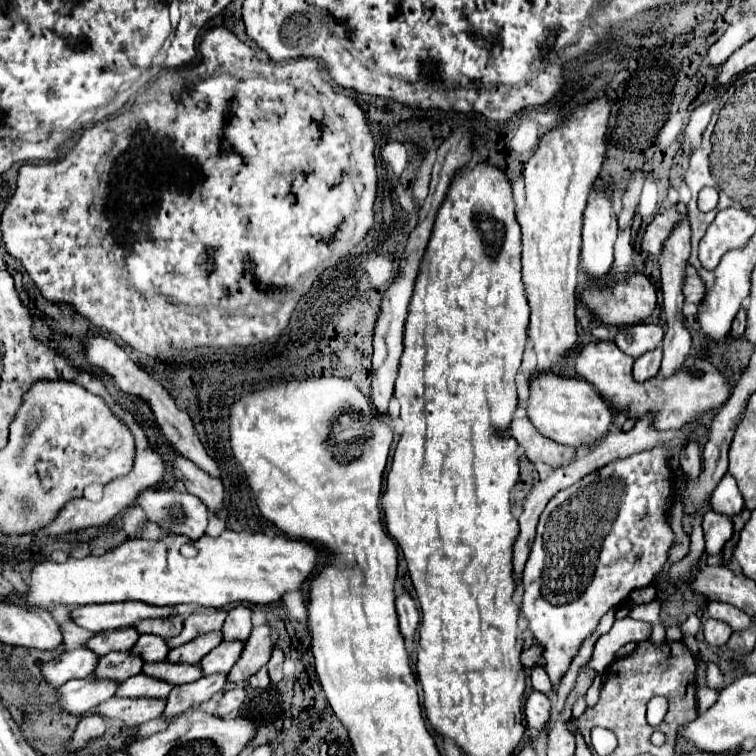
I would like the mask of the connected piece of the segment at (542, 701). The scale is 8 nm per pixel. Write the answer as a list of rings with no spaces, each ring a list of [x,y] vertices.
[[[531,692],[527,698],[527,704],[525,704],[525,716],[527,716],[527,726],[541,732],[551,718],[549,698],[541,692]]]

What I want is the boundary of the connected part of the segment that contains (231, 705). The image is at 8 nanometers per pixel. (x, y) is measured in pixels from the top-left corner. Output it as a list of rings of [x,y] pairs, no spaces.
[[[235,686],[229,692],[225,692],[225,696],[221,698],[221,702],[217,706],[217,716],[229,716],[229,714],[237,712],[243,706],[245,696],[247,696],[245,686]]]

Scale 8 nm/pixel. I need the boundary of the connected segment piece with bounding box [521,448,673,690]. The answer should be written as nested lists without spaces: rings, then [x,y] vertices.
[[[653,448],[649,452],[639,452],[631,458],[625,458],[625,460],[617,460],[605,468],[601,468],[597,472],[599,480],[579,480],[577,484],[561,490],[559,494],[555,494],[551,498],[551,502],[547,504],[547,508],[543,510],[541,514],[541,520],[539,520],[539,526],[537,526],[537,538],[531,546],[531,554],[529,554],[529,560],[527,560],[527,566],[523,570],[523,588],[525,588],[525,596],[523,596],[523,604],[521,604],[521,612],[523,616],[529,620],[529,630],[531,634],[535,636],[535,640],[539,644],[545,646],[545,652],[541,656],[541,662],[553,682],[553,688],[557,690],[557,684],[561,680],[561,676],[565,674],[565,670],[569,668],[573,656],[577,654],[579,650],[579,644],[591,636],[591,632],[597,628],[601,616],[605,612],[609,612],[611,608],[617,608],[619,602],[623,602],[633,590],[637,588],[643,588],[647,584],[653,582],[653,578],[663,570],[665,562],[667,562],[667,552],[673,544],[673,530],[669,528],[669,522],[667,522],[667,512],[671,508],[671,494],[673,494],[673,472],[669,468],[667,472],[667,464],[665,464],[665,452],[663,448]]]

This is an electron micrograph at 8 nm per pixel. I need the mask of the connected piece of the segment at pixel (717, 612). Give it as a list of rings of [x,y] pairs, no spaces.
[[[709,602],[707,604],[707,614],[715,620],[721,620],[725,624],[729,624],[733,630],[745,630],[753,624],[753,618],[743,614],[739,608],[725,604],[725,602]]]

